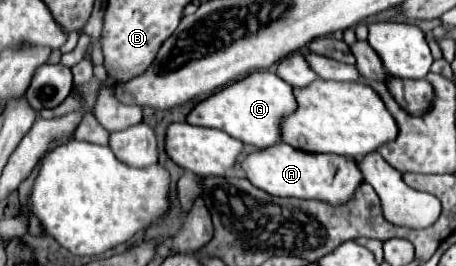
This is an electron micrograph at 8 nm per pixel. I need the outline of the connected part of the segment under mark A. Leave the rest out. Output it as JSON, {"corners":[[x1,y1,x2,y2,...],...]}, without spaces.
{"corners":[[277,143,267,149,259,149,249,153,241,169,245,171,245,177,259,189,277,195,277,197,301,197,301,199,321,199,331,205,345,203,353,197,355,189,361,185,363,177,357,169,355,159,333,155,333,153,305,153,299,149,293,149,287,143]]}

